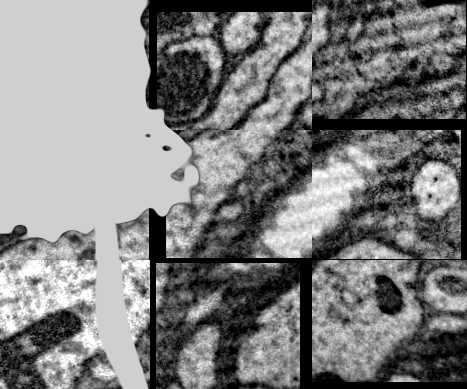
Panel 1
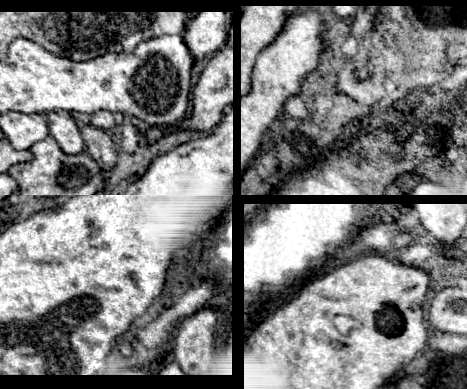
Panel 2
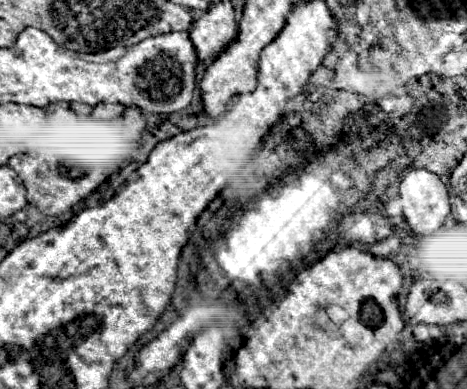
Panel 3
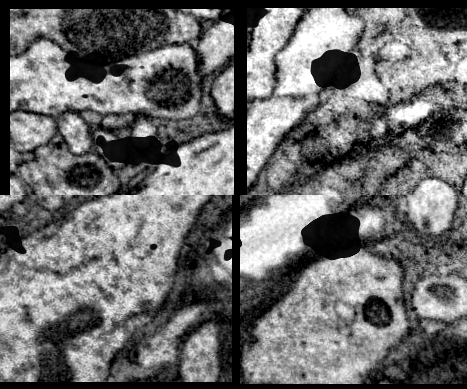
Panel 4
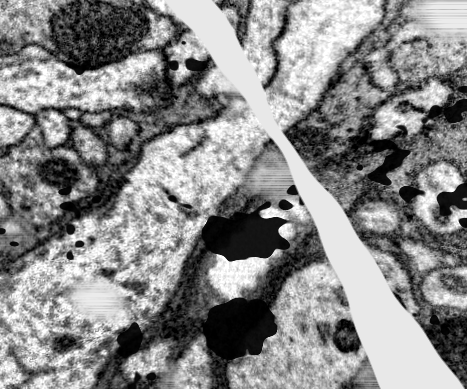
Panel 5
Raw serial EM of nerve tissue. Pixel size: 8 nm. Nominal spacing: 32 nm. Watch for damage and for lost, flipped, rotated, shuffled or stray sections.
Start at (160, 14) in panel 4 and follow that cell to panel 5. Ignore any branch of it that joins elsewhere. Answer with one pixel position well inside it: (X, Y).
(88, 30)

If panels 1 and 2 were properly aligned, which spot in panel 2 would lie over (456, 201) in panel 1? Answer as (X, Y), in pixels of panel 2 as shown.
(465, 219)

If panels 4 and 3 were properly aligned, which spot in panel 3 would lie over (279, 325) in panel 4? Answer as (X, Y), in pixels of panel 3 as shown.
(273, 330)

